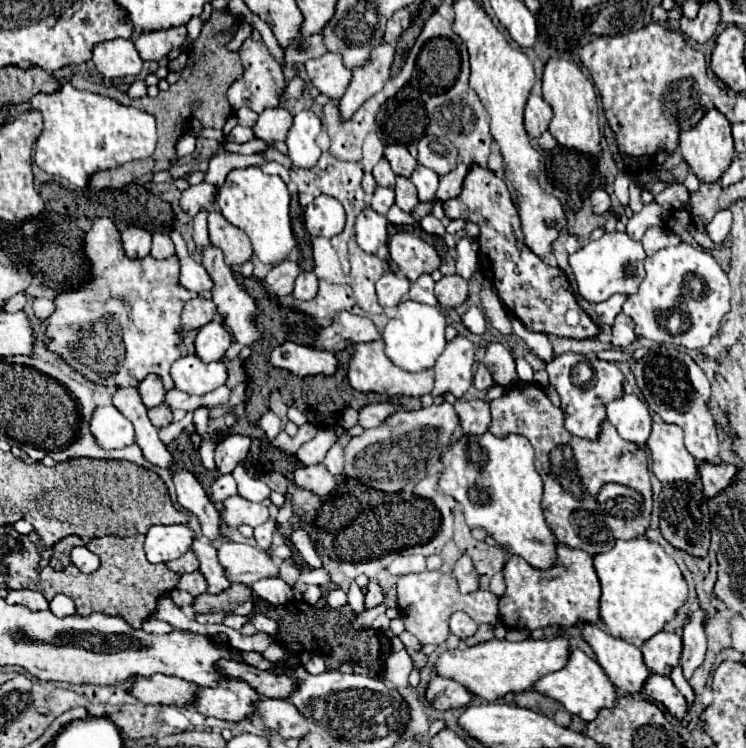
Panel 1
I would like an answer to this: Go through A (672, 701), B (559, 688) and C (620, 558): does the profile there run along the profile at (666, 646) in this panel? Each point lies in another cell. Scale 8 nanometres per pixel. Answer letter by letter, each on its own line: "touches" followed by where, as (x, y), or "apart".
A: touches (660, 674)
B: apart
C: touches (651, 637)

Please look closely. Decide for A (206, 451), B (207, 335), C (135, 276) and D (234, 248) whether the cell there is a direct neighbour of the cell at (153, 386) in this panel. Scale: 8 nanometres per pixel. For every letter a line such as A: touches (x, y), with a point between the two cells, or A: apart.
A: apart
B: apart
C: touches (158, 377)
D: apart

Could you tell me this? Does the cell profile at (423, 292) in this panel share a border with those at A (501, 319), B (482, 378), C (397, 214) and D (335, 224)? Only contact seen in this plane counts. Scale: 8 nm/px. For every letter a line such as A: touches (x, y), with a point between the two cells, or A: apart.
A: apart
B: apart
C: apart
D: apart

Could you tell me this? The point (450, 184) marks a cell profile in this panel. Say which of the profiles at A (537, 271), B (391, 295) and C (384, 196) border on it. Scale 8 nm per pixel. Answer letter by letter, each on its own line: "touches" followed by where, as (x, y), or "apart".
A: touches (461, 187)
B: apart
C: apart

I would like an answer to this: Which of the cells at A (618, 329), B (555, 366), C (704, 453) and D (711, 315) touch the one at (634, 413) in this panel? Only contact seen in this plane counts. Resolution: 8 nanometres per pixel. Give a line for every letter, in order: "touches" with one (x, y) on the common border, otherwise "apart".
A: apart
B: touches (609, 402)
C: touches (648, 408)
D: apart

